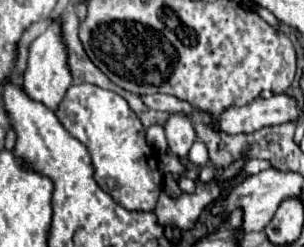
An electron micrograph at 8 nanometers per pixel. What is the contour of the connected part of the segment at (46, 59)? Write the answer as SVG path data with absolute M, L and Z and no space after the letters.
M52 23L36 41L30 45L30 55L28 55L28 67L24 73L24 93L48 109L56 109L58 103L64 99L66 89L72 85L72 77L66 65L66 47L60 37L60 27L58 23Z

